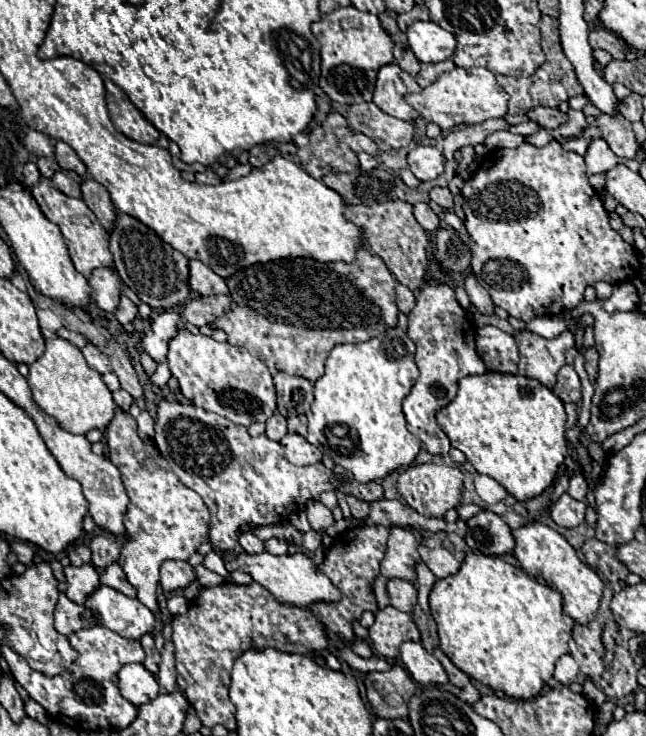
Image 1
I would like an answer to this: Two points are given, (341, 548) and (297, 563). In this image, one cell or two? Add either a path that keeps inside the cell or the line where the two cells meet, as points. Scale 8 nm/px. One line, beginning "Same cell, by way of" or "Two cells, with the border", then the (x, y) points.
Two cells, with the border (309, 609), (315, 603), (340, 603), (342, 599), (340, 589), (334, 586), (330, 578), (320, 570), (320, 566), (325, 558), (325, 548)

